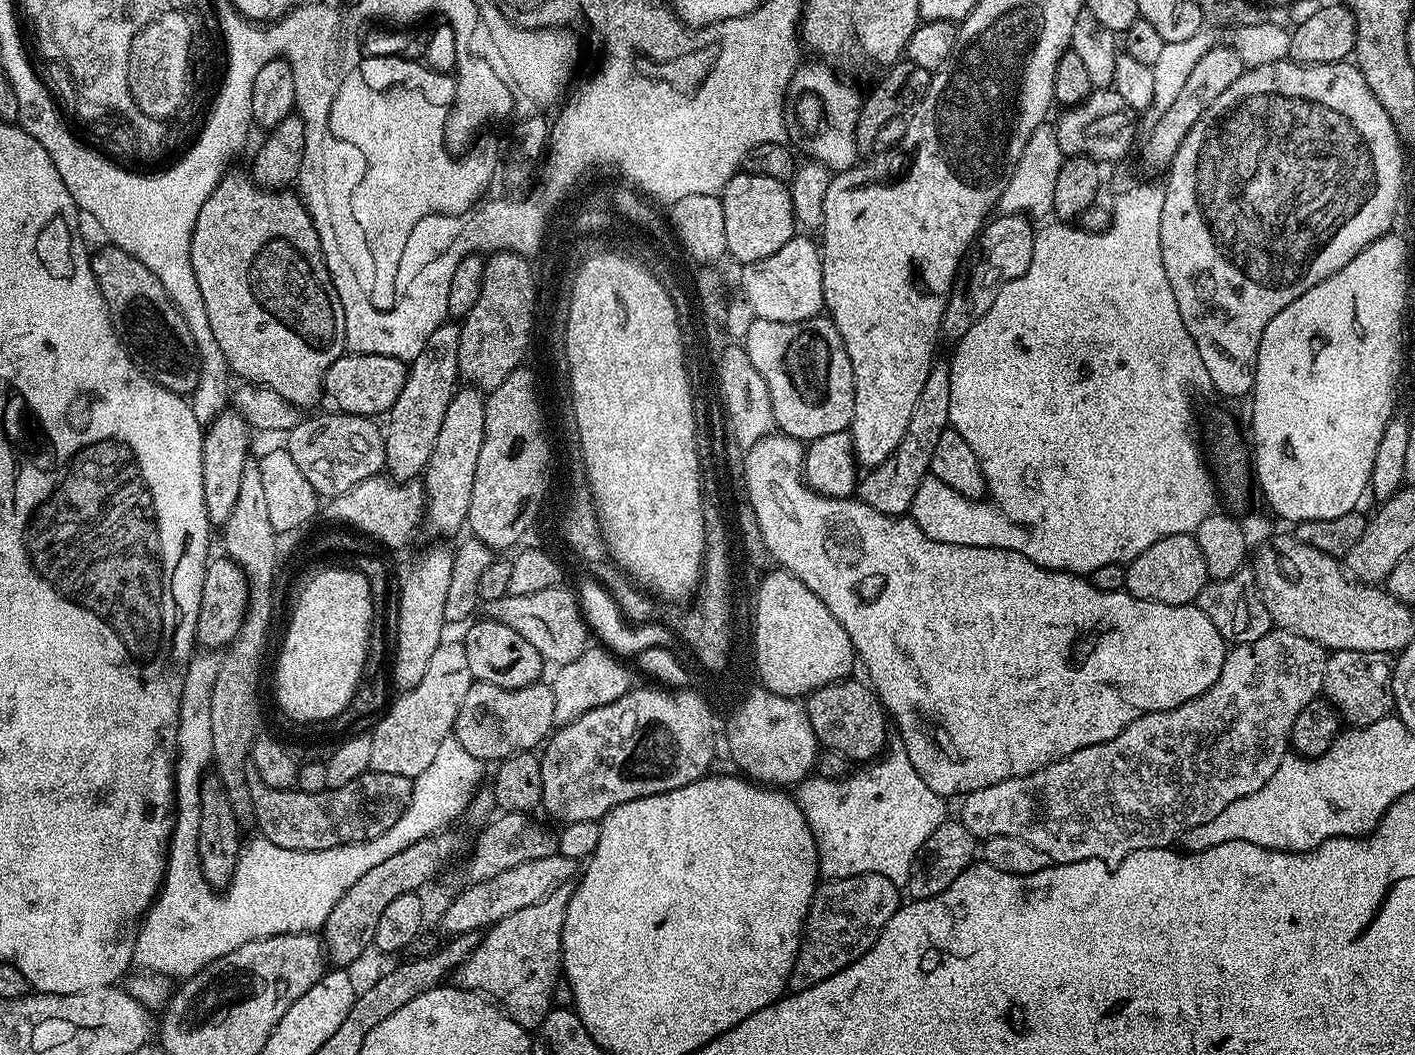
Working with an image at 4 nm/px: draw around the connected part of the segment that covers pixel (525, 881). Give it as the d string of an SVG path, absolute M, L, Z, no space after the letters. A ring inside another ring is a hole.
M553 854L546 858L534 858L530 862L522 862L519 866L510 866L510 870L502 870L502 874L494 874L494 878L486 878L469 883L469 888L464 888L452 901L448 904L448 909L444 912L440 924L448 931L449 937L459 936L462 932L475 932L477 930L487 930L493 924L497 924L502 918L507 918L510 914L523 910L525 906L534 906L534 902L542 902L542 898L546 898L550 894L554 894L554 890L558 890L558 886L569 883L577 875L577 861L566 858L559 854Z

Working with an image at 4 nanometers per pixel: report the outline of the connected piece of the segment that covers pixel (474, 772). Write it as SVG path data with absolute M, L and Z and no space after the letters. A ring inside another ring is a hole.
M193 655L182 682L174 768L176 794L172 836L168 840L168 865L164 867L160 890L140 922L132 951L133 961L141 964L145 973L166 976L176 982L198 975L208 964L238 950L238 946L246 946L246 942L295 932L319 933L326 918L330 918L330 910L338 906L338 898L342 898L342 894L346 894L362 874L374 870L374 866L382 866L386 858L406 850L406 846L414 846L414 842L455 825L452 823L467 813L468 803L482 784L482 761L468 753L455 735L447 736L442 746L438 746L434 762L413 779L410 806L406 806L402 818L398 818L386 834L378 834L378 838L370 838L364 844L309 852L286 850L274 846L274 842L265 836L253 835L253 840L241 847L234 878L221 894L206 882L198 856L202 818L200 787L206 773L213 767L210 694L214 694L219 665L219 655Z

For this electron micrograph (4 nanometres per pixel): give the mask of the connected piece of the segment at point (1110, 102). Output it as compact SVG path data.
M1109 86L1097 88L1080 104L1065 107L1064 112L1054 120L1058 146L1065 157L1089 156L1090 159L1107 166L1120 160L1132 148L1136 138L1136 116L1134 109Z

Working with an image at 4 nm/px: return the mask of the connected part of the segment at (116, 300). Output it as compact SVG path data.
M107 247L92 256L92 269L98 290L102 290L102 298L112 311L112 324L120 340L151 380L187 397L198 386L200 355L194 346L194 334L190 334L190 326L186 326L186 318L182 318L166 290L162 290L162 282L158 282L138 258L121 248Z

